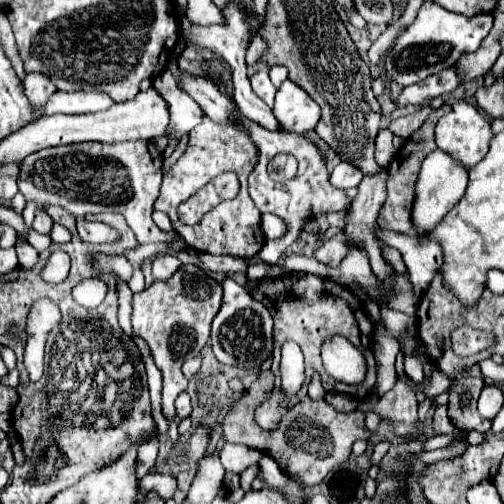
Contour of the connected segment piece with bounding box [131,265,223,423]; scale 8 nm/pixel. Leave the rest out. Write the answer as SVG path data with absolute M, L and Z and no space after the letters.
M183 265L171 279L167 281L155 281L153 285L145 287L139 293L133 293L133 313L131 313L131 325L135 335L143 337L153 353L155 365L161 369L163 373L163 415L165 417L173 417L175 423L179 423L179 419L175 417L175 399L181 391L185 391L187 387L187 379L181 373L181 365L183 361L187 361L189 357L197 357L199 351L205 347L207 339L209 339L209 329L211 329L211 321L217 315L217 309L221 307L221 297L223 297L223 287L221 283L217 283L215 279L211 279L209 275L205 275L197 265Z

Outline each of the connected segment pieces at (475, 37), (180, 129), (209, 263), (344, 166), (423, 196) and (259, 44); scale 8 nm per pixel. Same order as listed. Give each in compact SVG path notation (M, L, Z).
M425 3L419 9L417 19L395 39L393 49L383 59L383 67L395 83L403 87L413 85L433 73L453 67L459 55L475 51L481 45L481 41L489 35L491 27L493 27L493 17L489 13L481 13L477 17L463 17L445 11L435 3Z
M163 71L155 81L153 87L163 95L163 99L169 103L169 111L171 111L171 127L167 135L173 137L181 137L185 133L185 129L189 131L193 125L201 123L201 109L199 105L185 93L181 91L175 83L175 79L171 77L169 71Z
M199 253L201 263L217 273L229 273L229 271L245 271L247 263L237 259L237 257L225 257L225 255L209 255L209 253Z
M341 161L331 173L331 185L337 189L357 187L361 183L361 179L363 179L363 173L345 161Z
M435 149L433 153L429 153L423 159L419 179L417 179L417 185L415 185L415 201L413 201L413 209L411 209L411 223L415 227L417 239L427 237L427 233L431 233L435 229L435 225L463 197L465 187L467 187L467 169L457 165L447 153L443 153L441 149Z
M255 35L255 39L251 41L251 45L249 45L249 57L247 57L247 65L253 65L253 63L257 63L257 59L259 59L259 55L261 55L261 51L265 49L265 45L263 45L263 41L261 41L261 37L259 35Z

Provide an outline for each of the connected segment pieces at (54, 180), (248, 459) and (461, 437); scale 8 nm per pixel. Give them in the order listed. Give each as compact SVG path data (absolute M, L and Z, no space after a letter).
M125 141L125 143L73 143L41 149L21 161L19 191L27 201L37 203L32 223L39 233L49 233L53 219L45 213L45 205L59 205L71 215L83 217L87 213L113 211L121 213L133 229L137 241L163 243L173 241L175 233L163 233L151 219L153 203L159 195L161 169L151 157L151 141Z
M227 443L219 453L225 471L233 471L233 473L241 473L249 465L257 465L259 457L261 451L255 451L247 445L231 445L231 443Z
M447 405L435 407L435 419L433 419L433 431L435 435L457 435L457 441L467 441L467 433L459 431L451 419L447 417Z

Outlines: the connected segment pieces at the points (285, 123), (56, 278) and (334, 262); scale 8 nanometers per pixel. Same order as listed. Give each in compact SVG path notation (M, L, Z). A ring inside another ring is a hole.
M287 79L277 89L273 115L281 131L307 135L319 123L319 105L299 85Z
M55 251L49 257L41 277L49 283L61 283L67 277L67 271L69 271L69 255L65 251Z
M339 233L335 237L331 237L329 241L325 241L317 251L315 251L315 259L329 265L329 267L337 267L341 263L341 259L349 253L349 245L345 241L345 235Z

